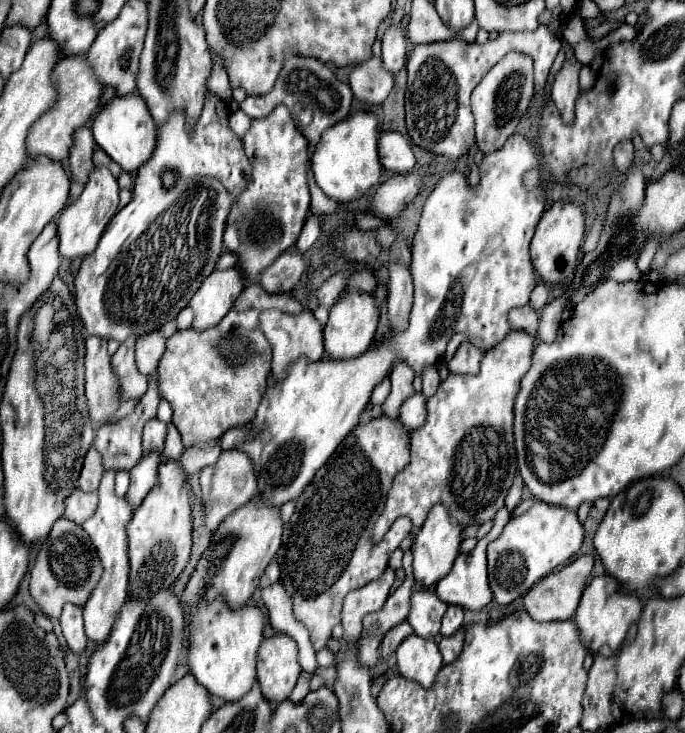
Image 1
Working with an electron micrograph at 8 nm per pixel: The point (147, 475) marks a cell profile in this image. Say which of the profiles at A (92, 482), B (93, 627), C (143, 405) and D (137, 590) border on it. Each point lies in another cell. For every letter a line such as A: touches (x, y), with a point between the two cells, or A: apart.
A: apart
B: touches (129, 501)
C: touches (137, 463)
D: touches (153, 487)

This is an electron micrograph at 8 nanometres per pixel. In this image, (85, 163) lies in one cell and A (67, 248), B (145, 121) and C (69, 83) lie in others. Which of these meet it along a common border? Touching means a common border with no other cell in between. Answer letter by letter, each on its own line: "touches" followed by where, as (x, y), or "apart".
A: touches (89, 174)
B: touches (92, 134)
C: touches (73, 138)

